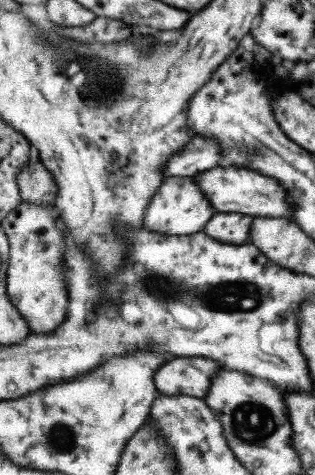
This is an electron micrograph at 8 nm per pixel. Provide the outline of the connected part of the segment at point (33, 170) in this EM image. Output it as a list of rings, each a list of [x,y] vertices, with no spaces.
[[[39,156],[35,162],[28,161],[28,165],[18,171],[16,178],[23,201],[32,204],[50,204],[53,207],[56,205],[56,196],[58,196],[56,179]]]

